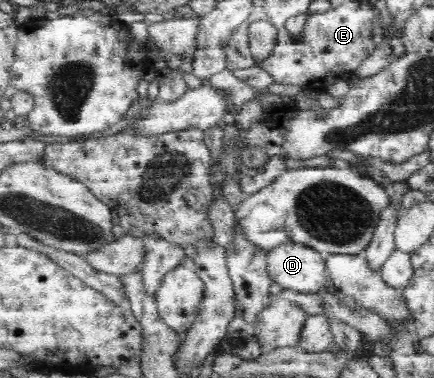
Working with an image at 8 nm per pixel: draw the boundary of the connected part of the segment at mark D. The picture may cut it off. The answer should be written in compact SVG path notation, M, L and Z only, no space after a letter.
M302 243L283 244L268 250L267 269L282 289L319 293L327 281L326 260L315 248Z

